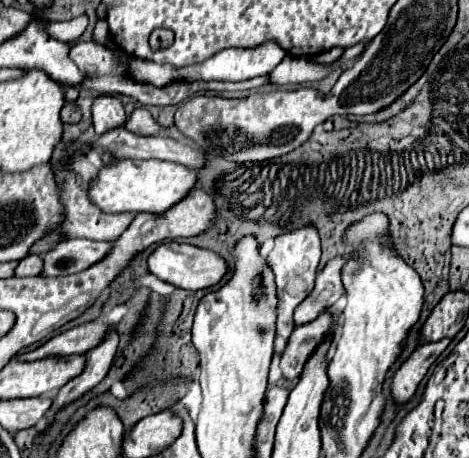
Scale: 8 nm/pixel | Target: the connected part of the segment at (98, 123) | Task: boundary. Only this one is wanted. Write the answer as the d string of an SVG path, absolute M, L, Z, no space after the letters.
M98 96L92 104L92 120L96 134L104 134L112 126L122 126L126 122L126 112L116 96Z

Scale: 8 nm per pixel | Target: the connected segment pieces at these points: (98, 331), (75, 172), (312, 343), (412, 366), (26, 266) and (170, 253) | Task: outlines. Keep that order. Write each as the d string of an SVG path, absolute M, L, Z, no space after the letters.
M80 324L76 328L70 328L42 346L38 346L32 352L26 352L20 356L20 360L40 360L46 356L70 356L70 354L84 354L88 352L94 344L98 344L108 330L108 324Z
M60 140L52 152L52 170L54 170L54 178L58 184L58 194L60 194L60 202L64 208L64 222L54 228L48 238L43 238L36 242L30 249L30 255L48 251L54 244L66 240L66 238L90 238L90 240L114 240L118 238L128 224L132 222L134 214L106 214L100 208L96 208L96 204L92 204L86 196L88 190L88 178L94 178L100 170L100 166L104 162L108 162L108 158L98 150L96 154L82 154L80 150L74 150L70 154L70 158L66 158L68 148L76 146L78 140Z
M340 312L320 314L316 320L294 328L280 356L282 376L286 380L294 380L296 376L300 376L300 370L308 360L308 356L312 354L312 350L316 348L316 344L324 338L328 330L334 330L338 326L338 320L340 320Z
M444 338L440 342L426 342L426 344L418 346L410 354L410 358L396 370L396 374L392 378L392 384L390 384L392 400L396 404L404 404L416 392L424 374L428 372L432 362L442 354L442 350L448 344L450 344L450 338Z
M26 256L24 260L18 262L14 276L38 276L40 274L40 256Z
M172 240L172 242L158 244L152 250L152 254L148 256L148 270L156 278L160 278L172 286L178 286L184 290L200 290L200 288L208 288L208 286L218 284L226 272L226 264L212 250L204 250L204 248L198 248L192 244L178 244Z

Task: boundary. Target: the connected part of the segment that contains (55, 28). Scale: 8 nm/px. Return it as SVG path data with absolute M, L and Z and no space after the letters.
M78 16L78 18L68 20L68 22L52 22L52 20L48 20L46 22L46 32L52 38L56 38L56 40L72 42L84 32L84 26L86 26L86 18L84 16Z

